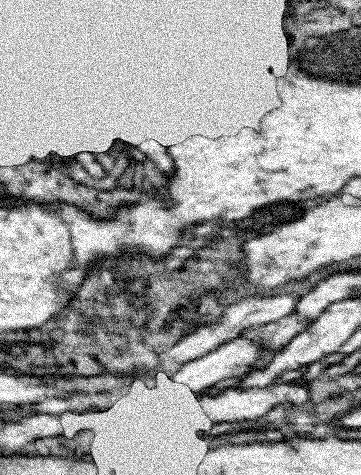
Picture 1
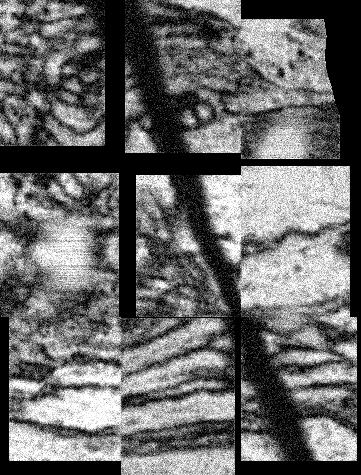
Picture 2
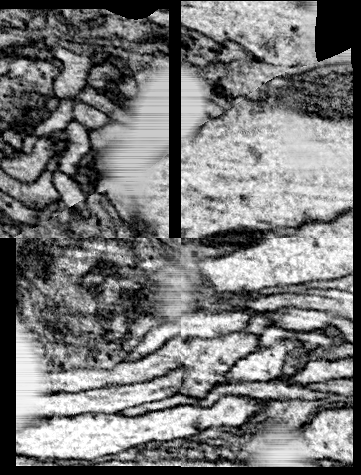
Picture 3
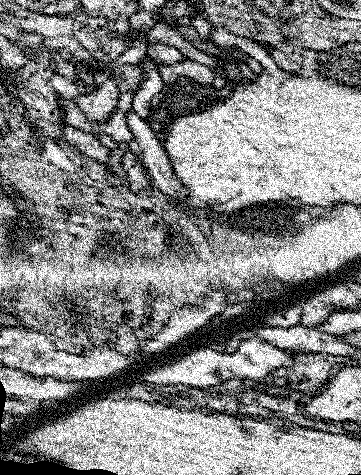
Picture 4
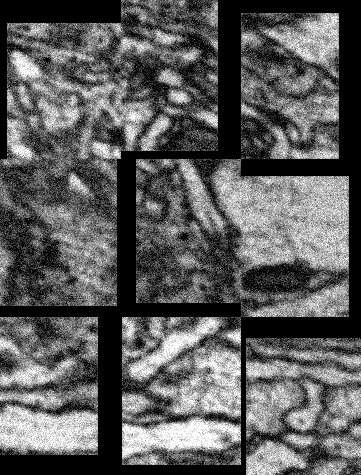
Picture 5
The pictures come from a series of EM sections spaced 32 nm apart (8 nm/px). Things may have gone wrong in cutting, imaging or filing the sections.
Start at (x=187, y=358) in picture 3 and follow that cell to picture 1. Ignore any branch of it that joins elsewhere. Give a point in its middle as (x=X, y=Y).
(x=278, y=334)

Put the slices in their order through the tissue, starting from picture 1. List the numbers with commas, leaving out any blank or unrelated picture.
1, 2, 3, 4, 5

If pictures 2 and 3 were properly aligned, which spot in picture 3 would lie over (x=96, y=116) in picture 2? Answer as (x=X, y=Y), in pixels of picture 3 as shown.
(x=37, y=168)

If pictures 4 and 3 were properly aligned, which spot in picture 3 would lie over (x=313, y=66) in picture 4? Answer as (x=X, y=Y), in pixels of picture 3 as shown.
(x=281, y=95)

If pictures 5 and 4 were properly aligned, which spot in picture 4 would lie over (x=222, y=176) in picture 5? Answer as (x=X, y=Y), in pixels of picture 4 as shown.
(x=181, y=143)

